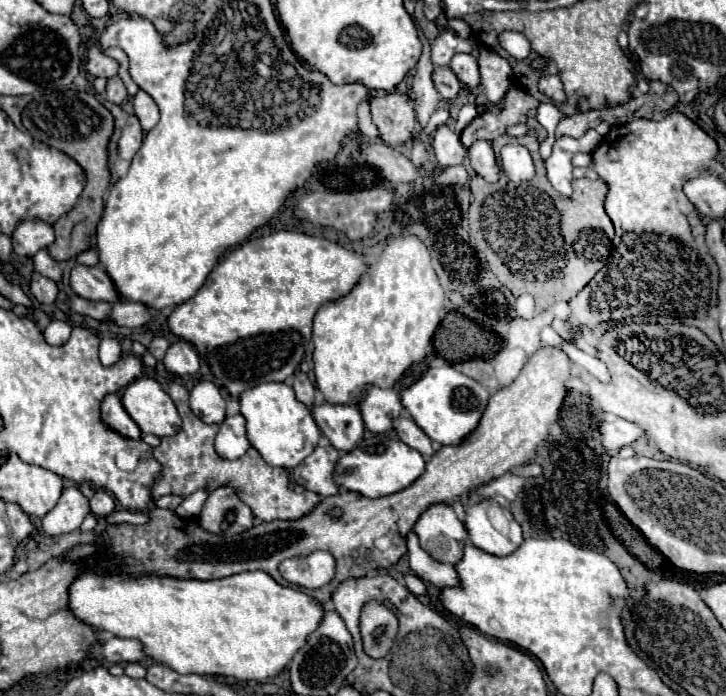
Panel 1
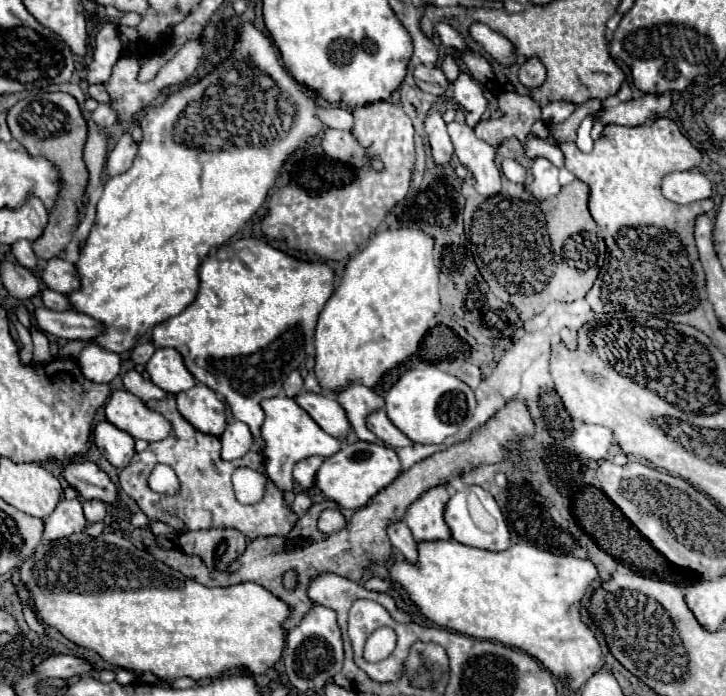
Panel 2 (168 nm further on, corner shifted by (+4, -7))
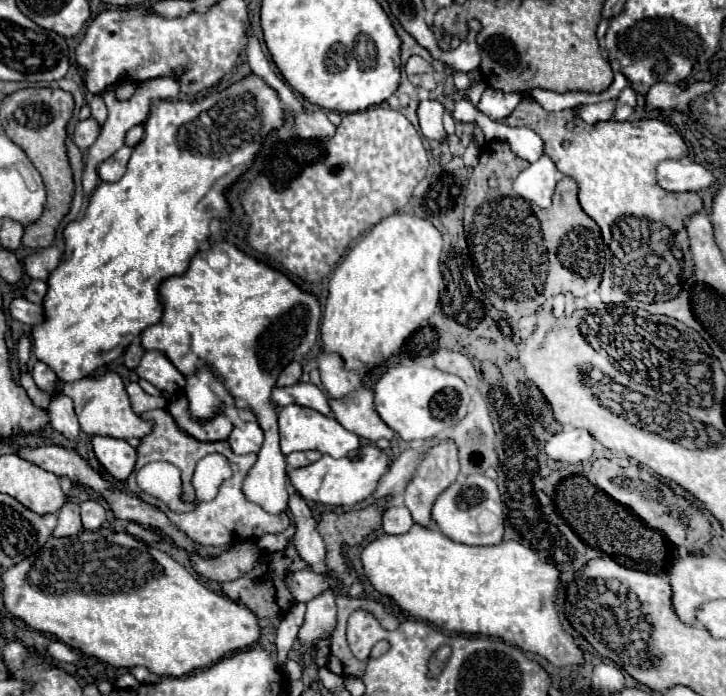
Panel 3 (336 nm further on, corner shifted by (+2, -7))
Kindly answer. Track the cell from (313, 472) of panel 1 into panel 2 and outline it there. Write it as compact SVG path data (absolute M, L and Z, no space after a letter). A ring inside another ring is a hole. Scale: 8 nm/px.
M309 457L309 459L303 459L303 461L295 463L295 467L293 467L293 477L295 477L295 481L297 481L303 489L313 487L315 473L317 473L317 469L319 469L319 465L321 465L323 461L325 461L323 457Z

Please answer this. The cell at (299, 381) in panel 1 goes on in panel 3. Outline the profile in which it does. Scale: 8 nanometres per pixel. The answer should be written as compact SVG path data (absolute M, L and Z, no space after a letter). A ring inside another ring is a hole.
M293 361L293 363L289 363L289 367L285 367L285 371L279 375L277 385L279 385L279 387L291 387L291 385L299 383L299 379L301 379L301 365L299 365L297 361Z

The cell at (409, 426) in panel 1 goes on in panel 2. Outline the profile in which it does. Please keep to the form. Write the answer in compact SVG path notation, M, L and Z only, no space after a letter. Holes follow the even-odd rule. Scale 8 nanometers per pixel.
M377 409L367 417L367 429L373 431L383 443L387 443L391 447L407 447L407 445L411 445L411 441L389 421L389 417L385 415L383 409Z

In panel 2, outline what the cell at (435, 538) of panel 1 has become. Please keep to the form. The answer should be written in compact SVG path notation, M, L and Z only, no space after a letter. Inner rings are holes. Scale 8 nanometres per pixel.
M437 485L427 489L417 501L409 505L405 523L417 541L437 541L451 537L451 531L443 519L447 499L447 485Z

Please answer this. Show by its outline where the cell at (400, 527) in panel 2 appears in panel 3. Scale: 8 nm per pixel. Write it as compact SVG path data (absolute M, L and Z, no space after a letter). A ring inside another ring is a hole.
M391 505L383 515L383 531L389 535L403 535L413 527L411 513L405 505Z

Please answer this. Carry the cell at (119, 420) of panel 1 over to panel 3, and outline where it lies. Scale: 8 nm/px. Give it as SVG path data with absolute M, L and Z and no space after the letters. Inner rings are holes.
M95 435L93 451L99 463L119 481L125 481L129 477L137 461L137 451L125 439Z

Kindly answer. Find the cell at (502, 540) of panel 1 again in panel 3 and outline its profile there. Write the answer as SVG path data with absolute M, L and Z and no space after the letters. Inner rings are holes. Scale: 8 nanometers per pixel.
M485 475L459 477L433 505L435 527L449 539L465 545L499 545L503 541L503 503L493 479Z

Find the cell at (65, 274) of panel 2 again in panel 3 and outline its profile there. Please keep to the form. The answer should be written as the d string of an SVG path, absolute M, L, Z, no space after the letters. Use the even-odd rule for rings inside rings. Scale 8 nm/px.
M47 247L41 253L35 253L25 259L25 273L31 279L47 281L51 271L55 271L59 267L61 257L63 257L63 253L57 247Z

